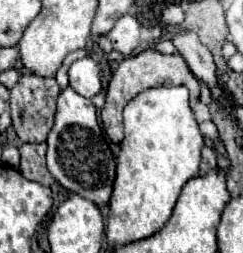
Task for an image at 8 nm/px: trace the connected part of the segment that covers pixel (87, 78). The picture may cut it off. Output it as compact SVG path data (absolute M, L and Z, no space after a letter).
M79 59L71 65L69 69L69 85L83 97L91 99L101 91L101 69L99 65L91 59Z

